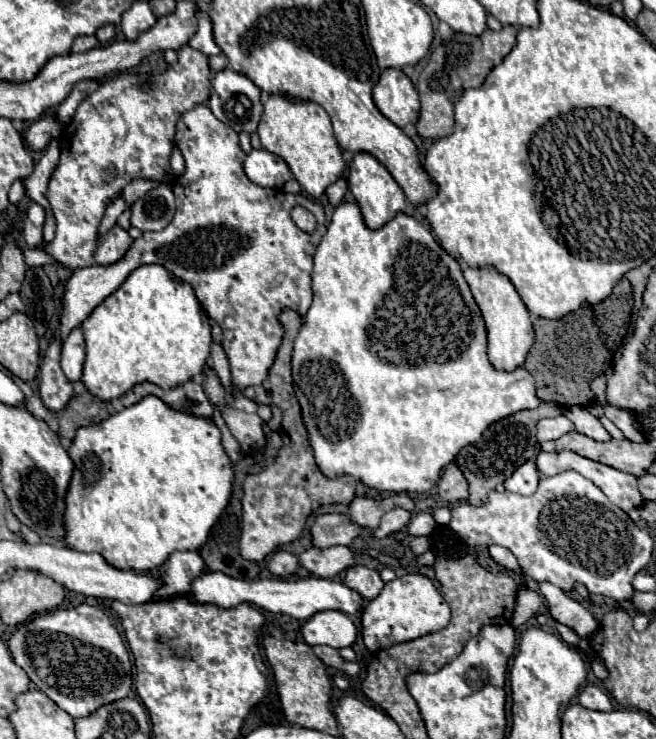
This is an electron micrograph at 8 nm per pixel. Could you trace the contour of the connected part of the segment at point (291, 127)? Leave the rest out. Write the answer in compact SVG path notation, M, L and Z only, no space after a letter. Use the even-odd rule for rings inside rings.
M271 94L265 100L265 112L261 116L257 132L263 148L281 156L299 180L301 188L313 198L323 196L325 188L333 184L345 170L341 148L333 136L331 120L327 112L313 100Z

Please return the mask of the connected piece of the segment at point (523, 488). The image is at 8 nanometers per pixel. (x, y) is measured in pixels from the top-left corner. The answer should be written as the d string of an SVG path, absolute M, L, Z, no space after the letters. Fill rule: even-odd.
M529 460L525 464L521 464L521 468L517 468L507 480L505 480L505 490L519 494L519 496L531 496L537 490L539 484L539 470L535 468L535 464Z

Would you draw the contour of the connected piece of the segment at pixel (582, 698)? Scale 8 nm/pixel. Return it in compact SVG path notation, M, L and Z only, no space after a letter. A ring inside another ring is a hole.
M585 686L585 688L581 688L581 692L579 692L577 698L579 698L579 704L583 708L601 710L601 712L613 710L613 704L611 704L609 694L603 688L599 688L599 686Z

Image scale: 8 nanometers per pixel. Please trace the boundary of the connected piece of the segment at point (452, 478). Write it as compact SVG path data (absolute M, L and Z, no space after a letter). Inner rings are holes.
M449 464L439 480L439 496L449 502L465 502L469 492L467 492L467 480L463 476L463 472L457 468L457 464Z

